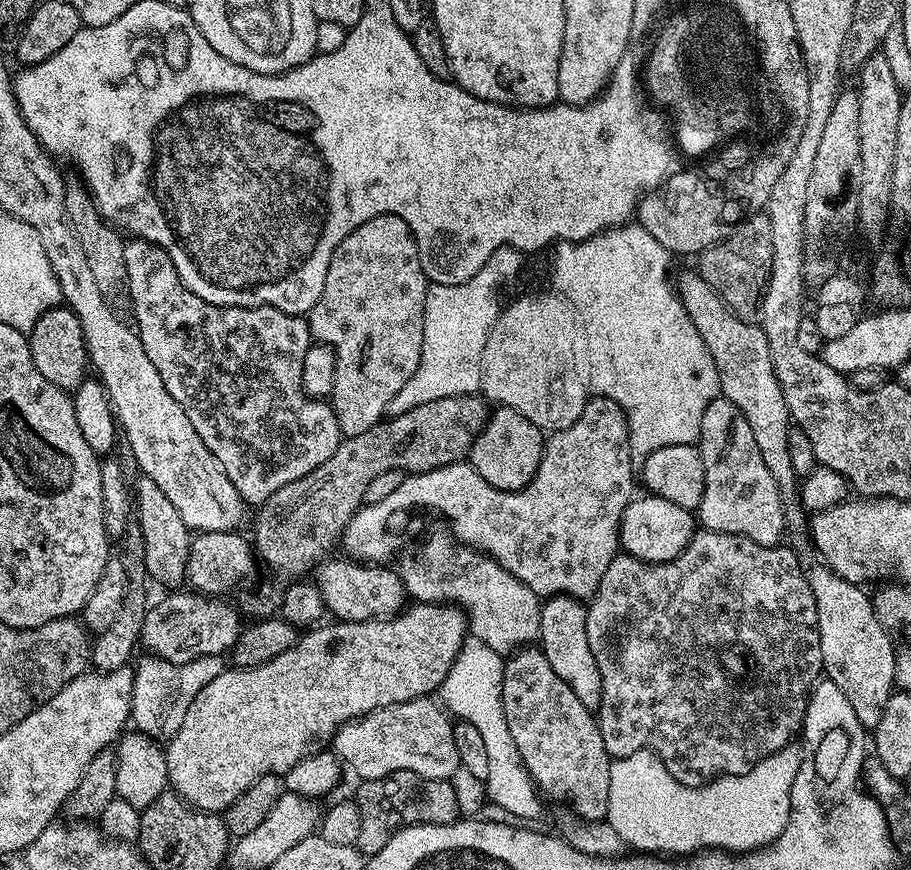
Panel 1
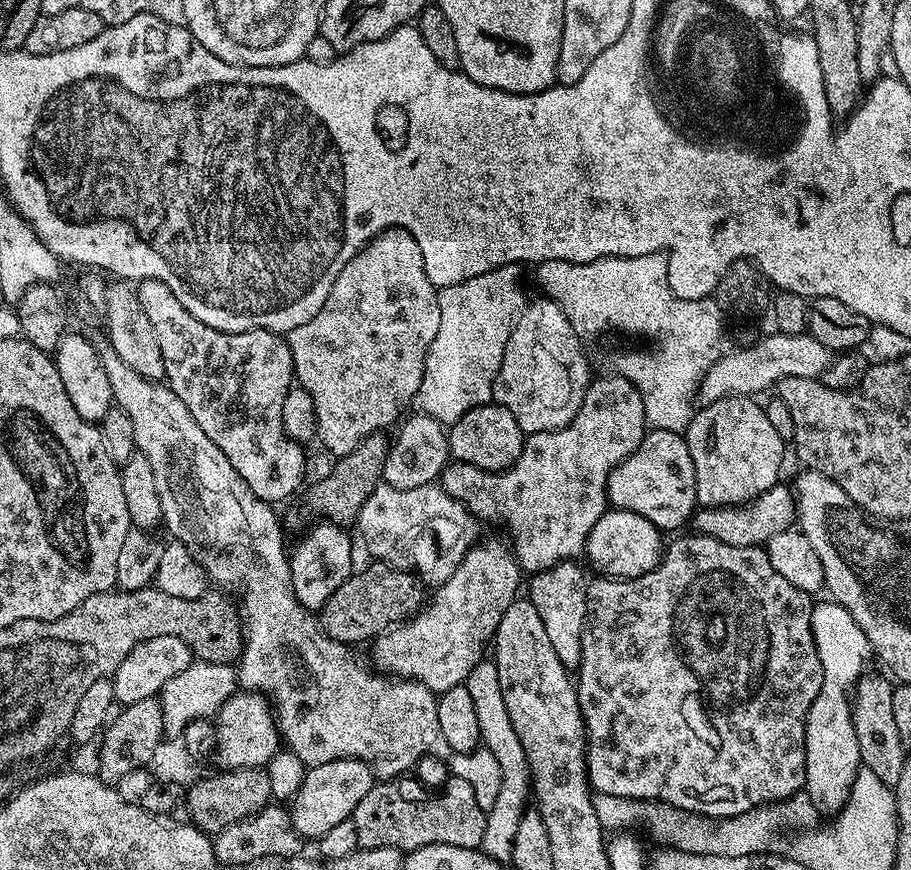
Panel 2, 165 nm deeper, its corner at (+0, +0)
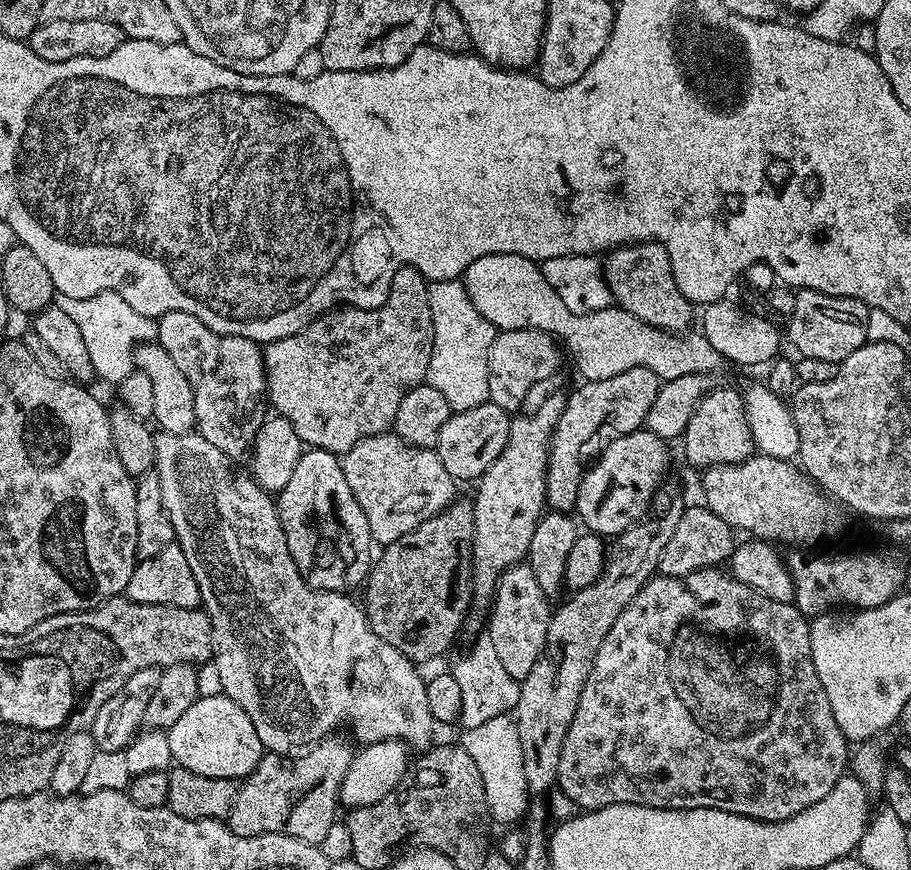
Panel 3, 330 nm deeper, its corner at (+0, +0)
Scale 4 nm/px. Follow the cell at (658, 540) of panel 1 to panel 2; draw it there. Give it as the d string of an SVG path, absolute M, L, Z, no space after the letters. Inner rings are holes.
M607 509L598 522L591 527L587 536L585 559L597 571L596 574L607 579L633 580L649 573L663 559L663 533L652 522L640 514L624 509Z

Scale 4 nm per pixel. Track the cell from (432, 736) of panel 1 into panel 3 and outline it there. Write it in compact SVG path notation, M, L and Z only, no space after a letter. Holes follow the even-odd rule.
M193 430L186 434L170 434L157 431L156 437L156 466L158 474L158 486L162 490L162 506L170 518L170 526L176 535L175 543L182 546L182 554L186 554L186 562L190 562L190 570L194 570L194 578L198 582L200 602L204 613L210 618L212 627L212 654L219 677L222 680L223 693L233 699L238 706L242 706L250 721L254 724L254 730L264 744L265 749L272 754L288 754L293 750L304 750L309 746L315 746L321 740L333 735L344 723L352 727L354 735L360 739L361 745L374 742L386 742L387 740L399 740L409 749L427 749L433 743L432 728L434 721L430 714L430 706L426 702L426 680L413 661L407 660L390 642L382 642L378 634L368 625L363 607L351 600L351 595L342 592L327 592L321 588L312 588L304 579L286 546L286 534L280 525L278 504L269 493L265 492L256 482L247 475L239 476L235 472L233 461L228 459L218 446L206 442L199 432Z

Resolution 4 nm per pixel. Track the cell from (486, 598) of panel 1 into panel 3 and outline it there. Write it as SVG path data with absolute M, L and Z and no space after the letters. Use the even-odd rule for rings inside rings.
M391 431L362 438L362 442L358 442L350 451L343 453L342 463L346 482L350 486L350 494L358 498L358 506L362 506L362 514L366 514L366 522L370 524L373 541L380 546L390 545L399 536L414 531L422 522L443 512L458 496L457 481L453 480L450 474L446 474L446 466L442 466L436 451L428 448L409 448Z

